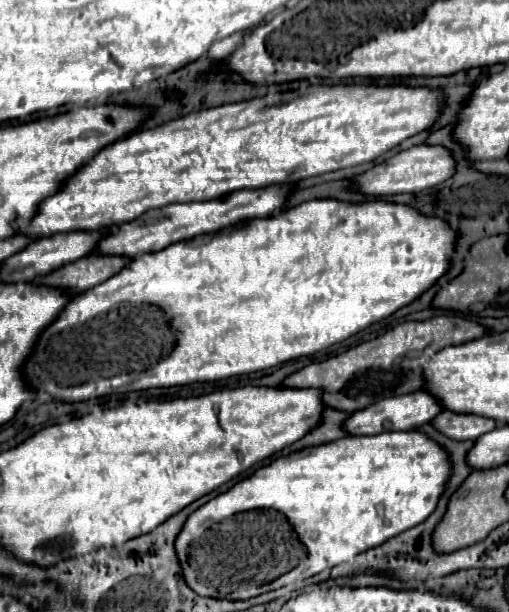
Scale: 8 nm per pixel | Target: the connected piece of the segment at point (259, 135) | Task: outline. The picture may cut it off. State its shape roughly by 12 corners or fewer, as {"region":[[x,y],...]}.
{"region":[[302,82],[104,148],[36,240],[358,166],[428,88]]}

